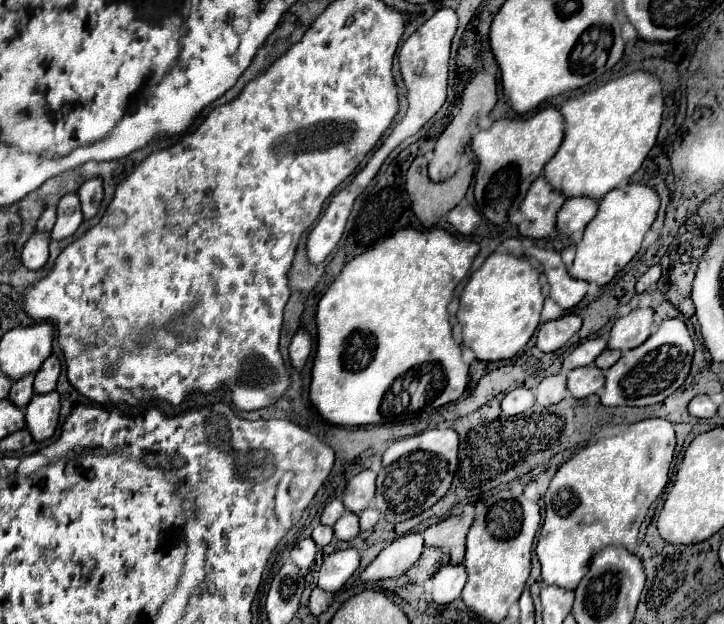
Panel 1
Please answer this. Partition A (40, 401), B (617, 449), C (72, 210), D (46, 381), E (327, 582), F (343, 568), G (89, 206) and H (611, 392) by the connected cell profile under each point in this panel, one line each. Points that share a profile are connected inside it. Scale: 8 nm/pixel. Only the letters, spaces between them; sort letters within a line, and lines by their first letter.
A
B
C
D
E F
G
H

